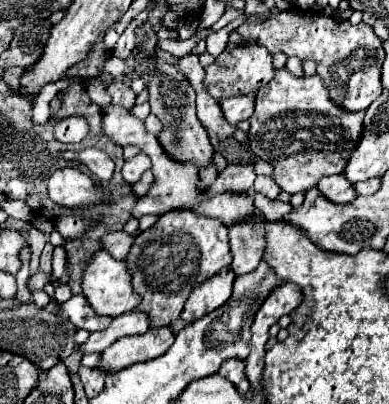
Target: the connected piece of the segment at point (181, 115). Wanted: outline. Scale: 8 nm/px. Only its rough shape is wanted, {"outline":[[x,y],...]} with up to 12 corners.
{"outline":[[155,28],[137,30],[137,50],[155,62],[151,112],[157,140],[177,162],[209,166],[213,148],[195,114],[187,78],[157,56]]}

